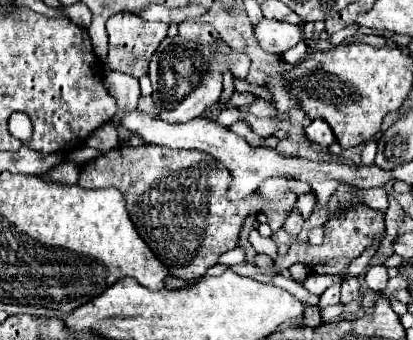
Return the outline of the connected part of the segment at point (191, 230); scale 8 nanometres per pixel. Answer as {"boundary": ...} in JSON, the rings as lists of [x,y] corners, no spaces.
{"boundary":[[[122,145],[82,165],[78,185],[86,189],[116,187],[124,195],[138,235],[166,265],[170,275],[196,279],[202,277],[208,267],[216,265],[222,253],[236,247],[242,221],[252,211],[260,213],[270,207],[270,201],[256,193],[242,201],[228,201],[226,191],[230,181],[228,169],[208,153],[158,145]]]}

